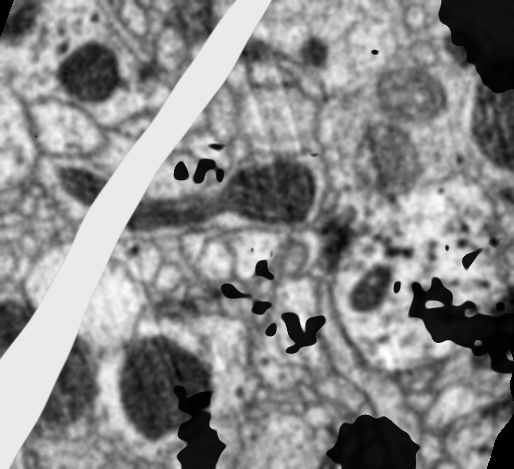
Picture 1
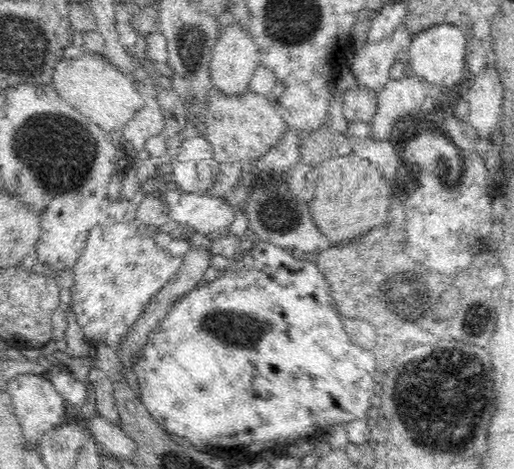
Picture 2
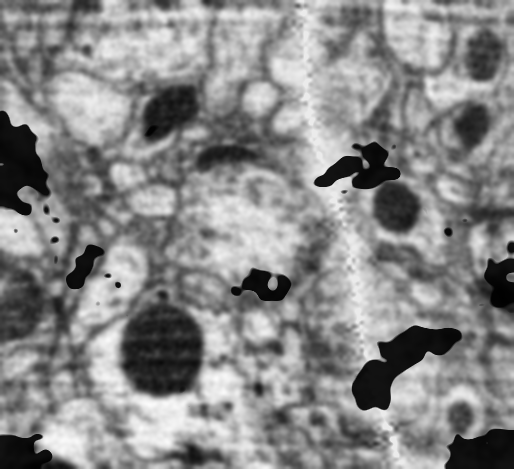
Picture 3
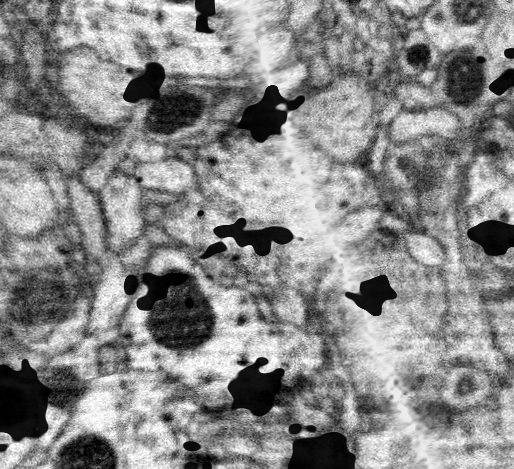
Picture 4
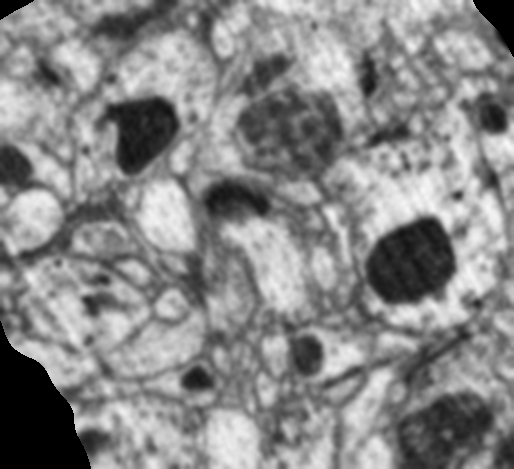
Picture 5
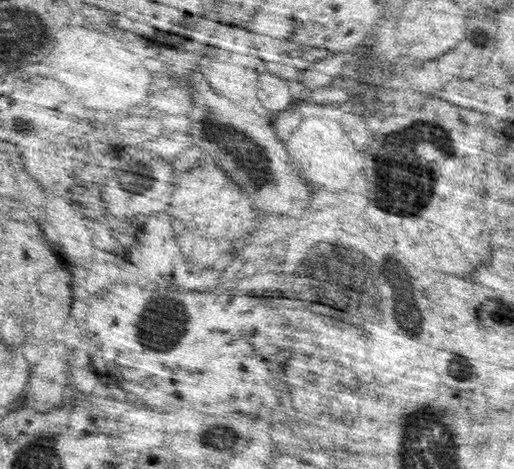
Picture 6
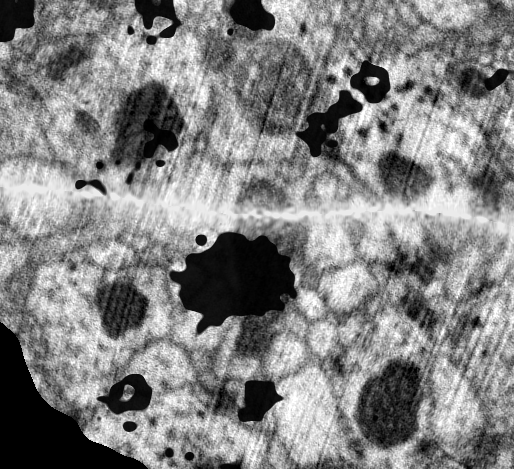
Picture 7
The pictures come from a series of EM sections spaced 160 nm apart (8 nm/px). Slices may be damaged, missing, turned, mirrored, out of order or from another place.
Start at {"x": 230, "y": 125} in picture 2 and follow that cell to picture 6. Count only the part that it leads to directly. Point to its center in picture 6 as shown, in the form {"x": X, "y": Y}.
{"x": 233, "y": 71}

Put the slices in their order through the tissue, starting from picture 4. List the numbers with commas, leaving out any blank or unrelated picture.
4, 3, 5, 6, 7, 1, 2

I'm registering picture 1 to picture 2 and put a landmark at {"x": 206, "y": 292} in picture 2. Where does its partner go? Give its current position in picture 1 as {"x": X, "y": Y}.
{"x": 341, "y": 280}

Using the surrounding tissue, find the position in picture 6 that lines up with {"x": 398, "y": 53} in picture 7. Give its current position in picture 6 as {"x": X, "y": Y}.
{"x": 279, "y": 415}

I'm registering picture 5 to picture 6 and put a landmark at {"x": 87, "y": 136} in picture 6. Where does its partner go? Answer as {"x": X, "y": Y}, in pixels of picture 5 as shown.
{"x": 284, "y": 422}

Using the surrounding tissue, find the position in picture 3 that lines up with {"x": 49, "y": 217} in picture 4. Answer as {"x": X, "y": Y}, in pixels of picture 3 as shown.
{"x": 33, "y": 251}

